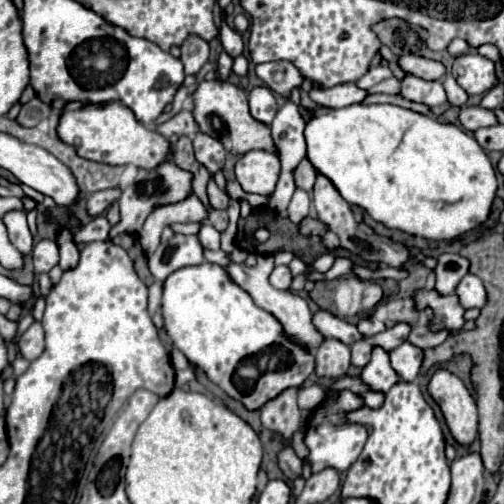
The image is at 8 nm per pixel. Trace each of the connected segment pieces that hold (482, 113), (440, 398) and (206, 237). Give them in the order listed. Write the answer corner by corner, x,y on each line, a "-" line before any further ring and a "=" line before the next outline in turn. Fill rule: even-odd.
479,105
477,107
463,107
459,113
459,119
461,119
461,125
469,131
477,131
481,127
491,127
491,125
499,123
493,111
481,109
=
437,369
429,381
429,395
441,407
455,441
471,445
477,437
477,407
463,381
447,369
=
205,223
205,225
199,229
199,241
201,241
203,247
217,251
217,249
219,249
219,231
217,231
211,223

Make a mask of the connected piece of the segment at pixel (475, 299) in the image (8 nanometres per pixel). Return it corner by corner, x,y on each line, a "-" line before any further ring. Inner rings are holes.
467,273
467,275
461,279
461,283
459,283
457,289
455,289
455,295
459,295
461,305
463,305
465,309
471,309
471,307
479,307
479,309
481,309
481,307
487,303
485,285
483,285
483,281
481,281
477,275
473,275
473,273

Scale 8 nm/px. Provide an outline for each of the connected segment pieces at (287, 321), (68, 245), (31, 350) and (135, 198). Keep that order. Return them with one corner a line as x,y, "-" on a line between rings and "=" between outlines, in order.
257,255
257,265
255,265
255,267
247,267
245,263
239,265
239,263
233,263
233,261
231,261
231,263
225,265
223,269
227,271
227,275
231,277
233,283
237,283
241,289
245,289
245,291
251,295
251,299
255,301
257,307
269,311
271,315
275,315
275,317
279,319
279,323
281,323
283,329
285,329
285,335
287,335
291,341
301,343
301,345
305,345
305,347
309,347
309,349
315,349
317,345
321,345
323,335
313,327
313,323
311,323
311,311
309,311
305,299
301,299
299,295
295,295
295,293
291,293
291,291
277,291
277,289
269,283
269,275
271,275
273,267
275,267
273,255
=
61,231
57,237
57,243
59,243
59,253
61,253
59,267
63,271
75,269
79,261
79,247
73,243
73,235
69,231
=
33,323
19,339
19,353
27,359
33,361
37,359
45,349
45,335
43,335
43,327
41,323
=
161,163
157,165
157,169
139,169
139,175
135,179
133,185
129,185
127,189
123,189
123,195
119,197
119,207
121,207
121,221
111,229
109,233
109,241
119,235
119,233
139,233
145,219
149,217
149,213
155,209
155,207
161,207
161,205
173,205
177,201
183,201
185,197
193,195
193,173
191,171
185,171
181,167
177,167
175,163

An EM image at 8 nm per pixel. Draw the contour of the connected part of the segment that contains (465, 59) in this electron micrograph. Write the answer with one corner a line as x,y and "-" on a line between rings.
467,53
455,59
453,77
469,95
487,93
495,85
495,65
487,57

